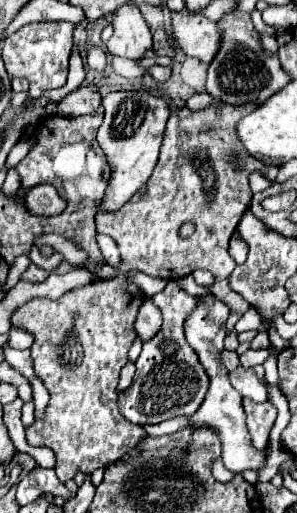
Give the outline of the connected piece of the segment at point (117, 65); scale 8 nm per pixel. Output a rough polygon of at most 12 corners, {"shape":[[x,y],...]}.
{"shape":[[113,58],[115,74],[123,78],[141,78],[149,74],[147,68],[127,58]]}

